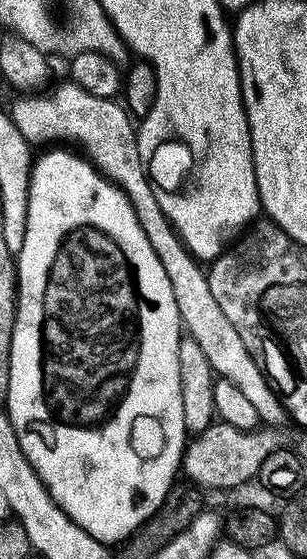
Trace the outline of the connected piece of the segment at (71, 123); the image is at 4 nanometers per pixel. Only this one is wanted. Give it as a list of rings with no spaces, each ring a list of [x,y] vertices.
[[[65,80],[65,83],[58,88],[57,96],[42,96],[35,98],[37,100],[35,102],[34,143],[37,146],[38,144],[41,145],[41,148],[54,145],[51,144],[53,142],[77,142],[81,144],[86,150],[84,150],[86,157],[95,165],[95,168],[108,180],[118,185],[129,198],[134,212],[137,214],[138,221],[141,222],[142,229],[145,230],[146,237],[149,238],[150,245],[153,246],[154,253],[161,260],[165,270],[172,274],[198,273],[200,271],[198,270],[198,264],[200,263],[181,241],[173,225],[168,220],[161,206],[159,206],[156,192],[150,176],[147,174],[147,168],[141,162],[138,129],[129,110],[116,99],[103,99],[93,96],[72,80]]]

